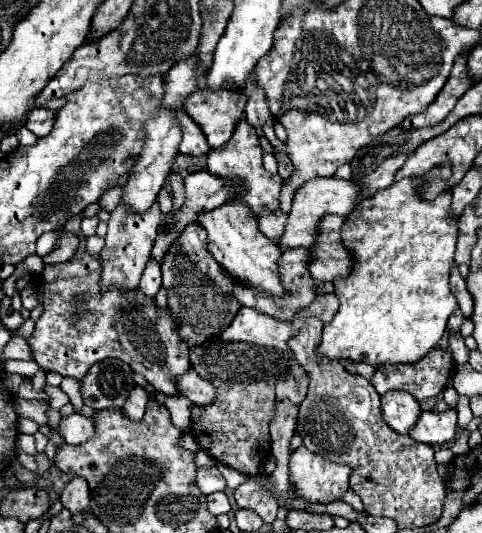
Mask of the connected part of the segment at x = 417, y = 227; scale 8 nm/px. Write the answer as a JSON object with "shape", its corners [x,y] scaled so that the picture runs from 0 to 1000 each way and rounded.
{"shape":[[[929,304],[896,315],[888,326],[880,330],[863,330],[863,334],[834,334],[826,341],[817,341],[809,353],[797,353],[793,360],[780,360],[776,368],[768,371],[755,371],[747,379],[747,390],[739,390],[739,398],[730,398],[730,405],[718,409],[714,417],[714,428],[710,428],[710,447],[714,447],[714,458],[730,469],[739,492],[734,492],[734,503],[726,510],[726,518],[718,522],[705,522],[705,525],[693,525],[693,548],[701,552],[705,559],[705,578],[693,593],[689,604],[672,608],[672,627],[668,627],[668,642],[660,649],[660,664],[664,668],[680,668],[680,672],[697,672],[697,675],[730,675],[730,679],[759,679],[759,683],[772,683],[772,687],[784,687],[784,683],[830,683],[830,679],[867,679],[871,672],[880,672],[880,664],[896,653],[909,649],[913,634],[921,630],[925,623],[925,604],[929,597],[942,589],[942,582],[950,582],[950,563],[946,555],[938,552],[934,544],[934,510],[942,503],[942,469],[946,469],[946,447],[950,447],[950,405],[942,405],[934,398],[934,383],[938,383],[938,360],[934,353],[917,360],[917,368],[905,368],[900,375],[884,375],[871,368],[871,345],[892,345],[900,334],[913,334],[913,338],[929,338],[938,330],[938,311]]]}

